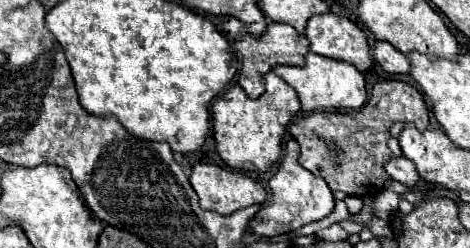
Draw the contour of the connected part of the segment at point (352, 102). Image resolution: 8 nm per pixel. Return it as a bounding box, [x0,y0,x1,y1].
[273,52,365,112]

